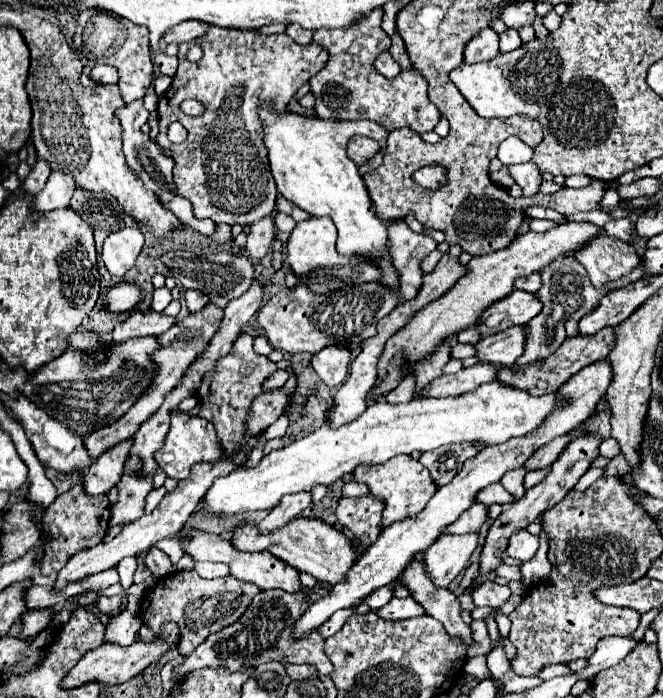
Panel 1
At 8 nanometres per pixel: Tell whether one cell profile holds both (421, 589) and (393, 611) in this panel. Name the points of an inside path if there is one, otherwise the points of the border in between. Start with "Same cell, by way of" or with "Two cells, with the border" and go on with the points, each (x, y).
Two cells, with the border (411, 596), (418, 603), (420, 603), (422, 607), (424, 607), (427, 614)

